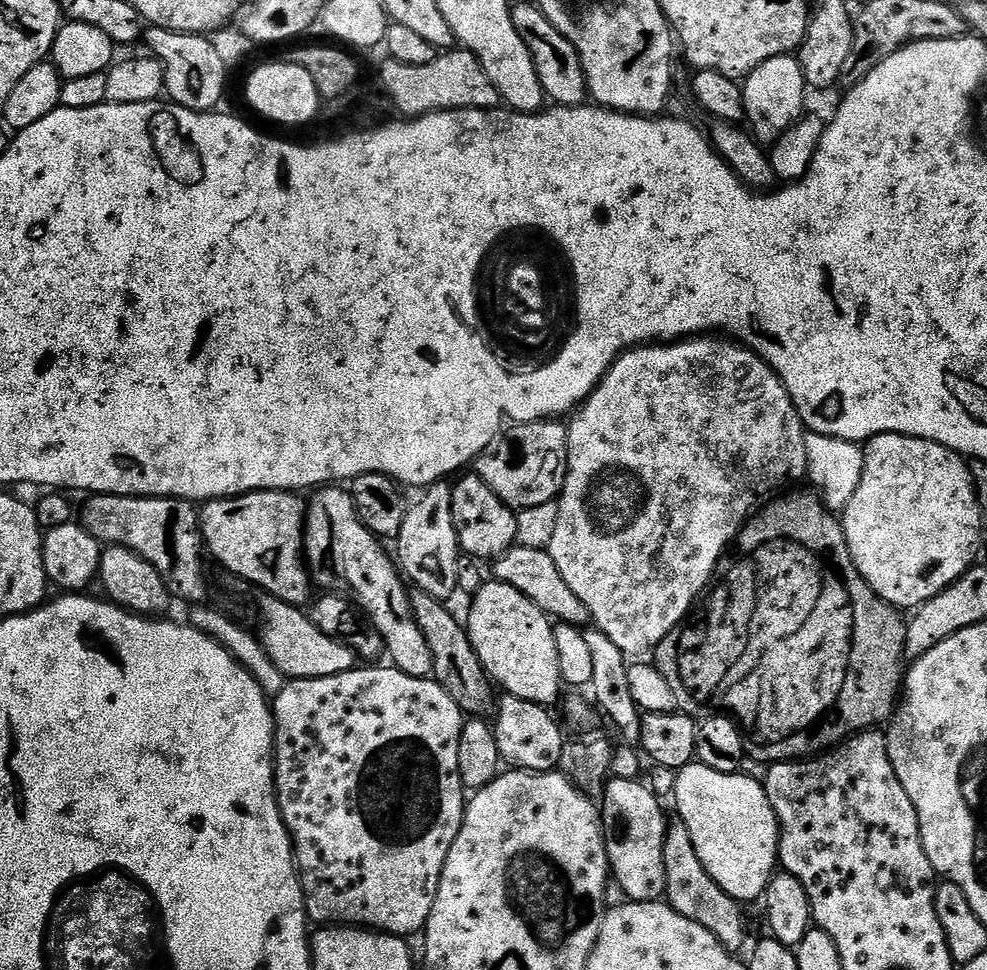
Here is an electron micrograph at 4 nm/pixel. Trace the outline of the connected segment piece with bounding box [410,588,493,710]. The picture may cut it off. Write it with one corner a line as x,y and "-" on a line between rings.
413,589
410,594
412,616
418,622
422,634
426,638
426,646
430,646
432,667
439,672
457,672
460,675
460,688
464,691
462,704
465,709
480,708
492,696
493,685
486,675
478,654
472,649
468,637
468,629
451,616
449,610
441,601
434,600
419,589

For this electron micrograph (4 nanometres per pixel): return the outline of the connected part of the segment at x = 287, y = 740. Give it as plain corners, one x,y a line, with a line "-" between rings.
395,666
360,667
326,678
288,680
284,689
274,698
271,705
274,725
274,804
292,840
294,863
307,919
311,923
313,920
316,926
355,926
408,938
411,932
419,933
430,918
444,863
464,821
466,789
460,780
458,746
464,733
466,712
461,701
457,697
455,700
436,678
414,678
399,672

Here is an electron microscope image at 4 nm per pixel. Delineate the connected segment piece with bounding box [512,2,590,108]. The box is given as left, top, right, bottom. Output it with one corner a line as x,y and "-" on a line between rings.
513,3
512,21
514,30
518,30
522,42
526,42
526,50
530,50
534,58
534,66
544,87
545,97
556,106
574,108
583,105
589,99
590,93
588,80
584,77
574,46
570,46
570,42
566,42
566,38
562,38
562,34
554,30
554,26
544,16
544,11
535,3

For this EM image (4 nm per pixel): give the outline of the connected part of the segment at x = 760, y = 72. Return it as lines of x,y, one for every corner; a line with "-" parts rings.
793,55
767,59
745,77
742,87
745,117
752,124
753,135
762,144
775,143
805,113
804,98
808,94
808,87
799,59

